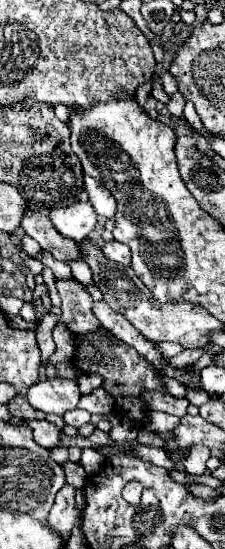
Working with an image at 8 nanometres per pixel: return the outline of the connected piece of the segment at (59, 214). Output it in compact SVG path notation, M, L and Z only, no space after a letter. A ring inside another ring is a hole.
M75 202L67 208L55 208L49 212L49 220L65 238L83 242L97 224L97 214L89 202Z

